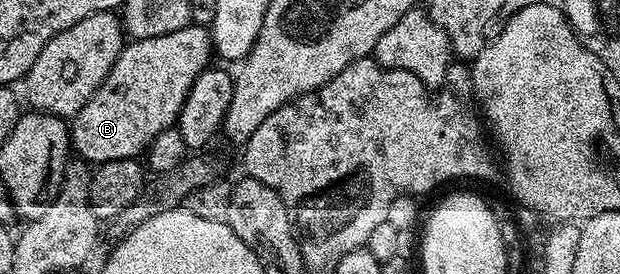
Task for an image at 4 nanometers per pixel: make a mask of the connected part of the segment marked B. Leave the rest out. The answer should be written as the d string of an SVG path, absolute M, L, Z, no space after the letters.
M190 25L175 33L167 33L154 39L139 39L126 42L121 48L115 65L107 73L103 85L83 105L83 109L71 123L71 147L80 158L90 165L100 165L107 161L137 159L148 152L151 141L163 133L163 129L174 126L181 116L187 93L191 85L210 66L215 48L212 34L204 26Z

